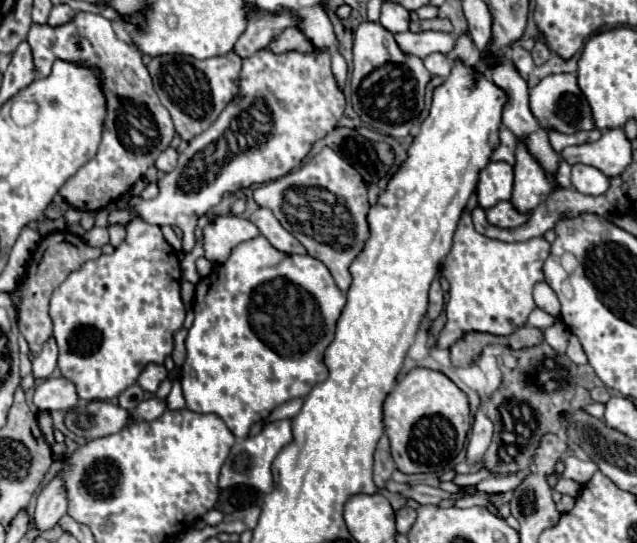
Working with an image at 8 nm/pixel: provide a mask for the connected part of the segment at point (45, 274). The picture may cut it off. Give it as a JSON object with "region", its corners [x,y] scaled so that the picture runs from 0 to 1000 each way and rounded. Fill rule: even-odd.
{"region":[[[96,425],[96,429],[80,429],[74,433],[55,466],[55,477],[46,484],[42,495],[42,514],[36,517],[36,525],[30,529],[27,543],[33,543],[33,558],[30,558],[30,610],[39,617],[46,643],[52,646],[52,654],[58,654],[68,635],[83,621],[83,606],[80,606],[80,584],[77,584],[77,551],[86,529],[93,529],[105,506],[118,495],[124,495],[133,481],[140,477],[152,477],[159,470],[155,455],[143,455],[137,451],[124,433],[108,429],[108,425]]]}

